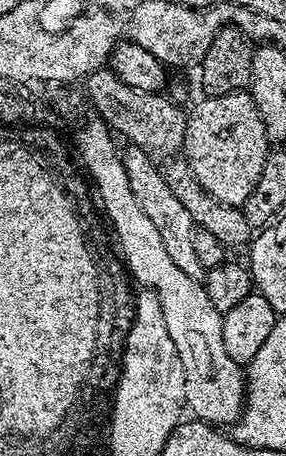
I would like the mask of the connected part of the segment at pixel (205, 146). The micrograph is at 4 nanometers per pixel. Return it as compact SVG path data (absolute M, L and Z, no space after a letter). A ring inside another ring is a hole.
M247 90L230 92L226 96L214 96L213 98L204 96L201 99L193 110L187 111L188 123L186 124L184 155L188 158L198 184L202 184L202 188L210 192L214 200L227 206L243 207L250 192L254 192L254 188L258 185L258 176L262 176L262 168L266 165L266 156L270 149L266 128L262 124L262 116L258 116L258 108Z

